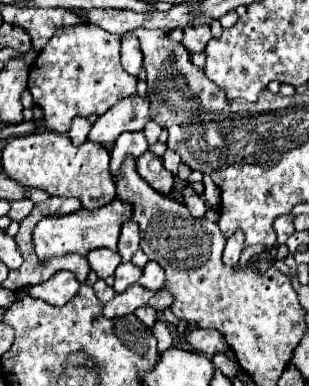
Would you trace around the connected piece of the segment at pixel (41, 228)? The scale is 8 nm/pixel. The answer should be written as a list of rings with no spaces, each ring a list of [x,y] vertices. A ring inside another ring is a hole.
[[[118,197],[98,209],[92,209],[92,211],[80,209],[70,215],[44,217],[34,227],[34,233],[32,233],[32,243],[34,243],[34,251],[38,255],[38,261],[46,263],[52,257],[62,257],[62,255],[70,255],[70,253],[88,255],[92,249],[100,249],[100,247],[108,247],[108,249],[116,251],[120,227],[130,217],[132,217],[132,207],[128,203],[122,203]]]

